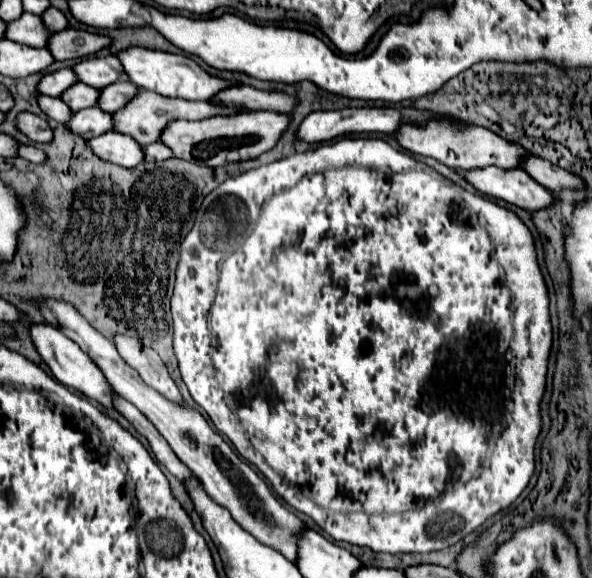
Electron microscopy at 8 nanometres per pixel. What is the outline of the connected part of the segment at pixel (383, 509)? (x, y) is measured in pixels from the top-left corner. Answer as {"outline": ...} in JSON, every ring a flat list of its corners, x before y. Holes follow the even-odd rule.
{"outline":[[340,139,336,143,318,145,316,149,310,149,304,153,294,153,280,161,262,165,258,169,250,169,238,177,228,177,222,185,218,185,212,193,208,193,208,197,204,197,204,201,196,213,196,223,194,223,192,231,186,235,186,239,182,241,180,259,178,259,178,267,176,267,176,283,174,283,174,293,172,293,170,305,172,305,172,321,174,321,172,323,174,325,174,353,176,353,176,359,180,365,182,379,184,379,192,399,208,413,214,427,218,431,222,431,232,441,237,453,240,453,245,461,261,473,275,494,280,496,290,507,294,507,296,511,312,517,334,541,348,541,348,543,354,543,360,547,370,547,374,553,442,551,450,545,456,545,462,537,474,533,486,519,490,519,498,511,510,507,516,501,516,497,526,489,526,485,530,483,530,477,534,475,534,467,536,467,534,465,534,447,536,447,536,439,542,431,540,401,546,391,546,371,548,371,548,357,550,357,550,349,552,349,552,323,550,323,550,309,548,309,550,297,548,297,548,287,544,283,544,277,542,277,542,271,538,265,534,237,514,211,504,209,480,193,467,192,462,187,454,185,450,179,446,179,438,171,426,167,412,155,396,151,384,139],[348,165,366,167,366,169,336,169,336,167,348,167]]}

